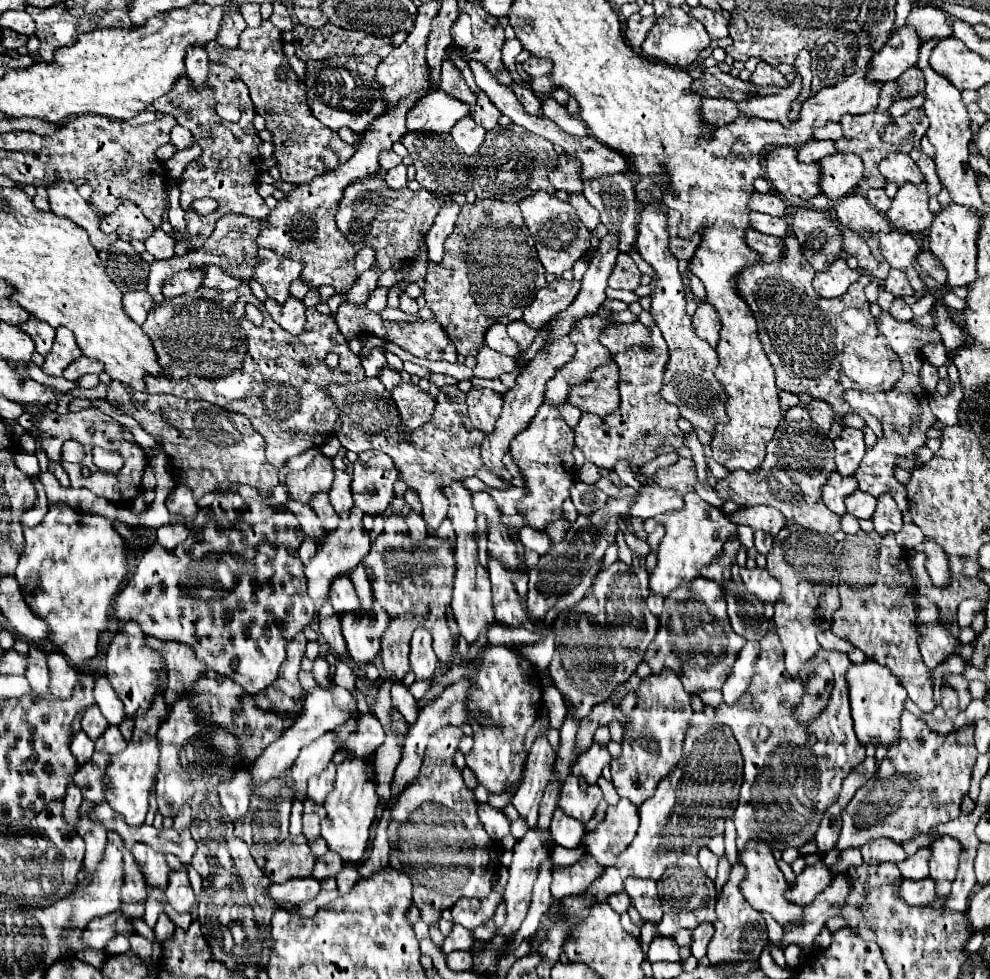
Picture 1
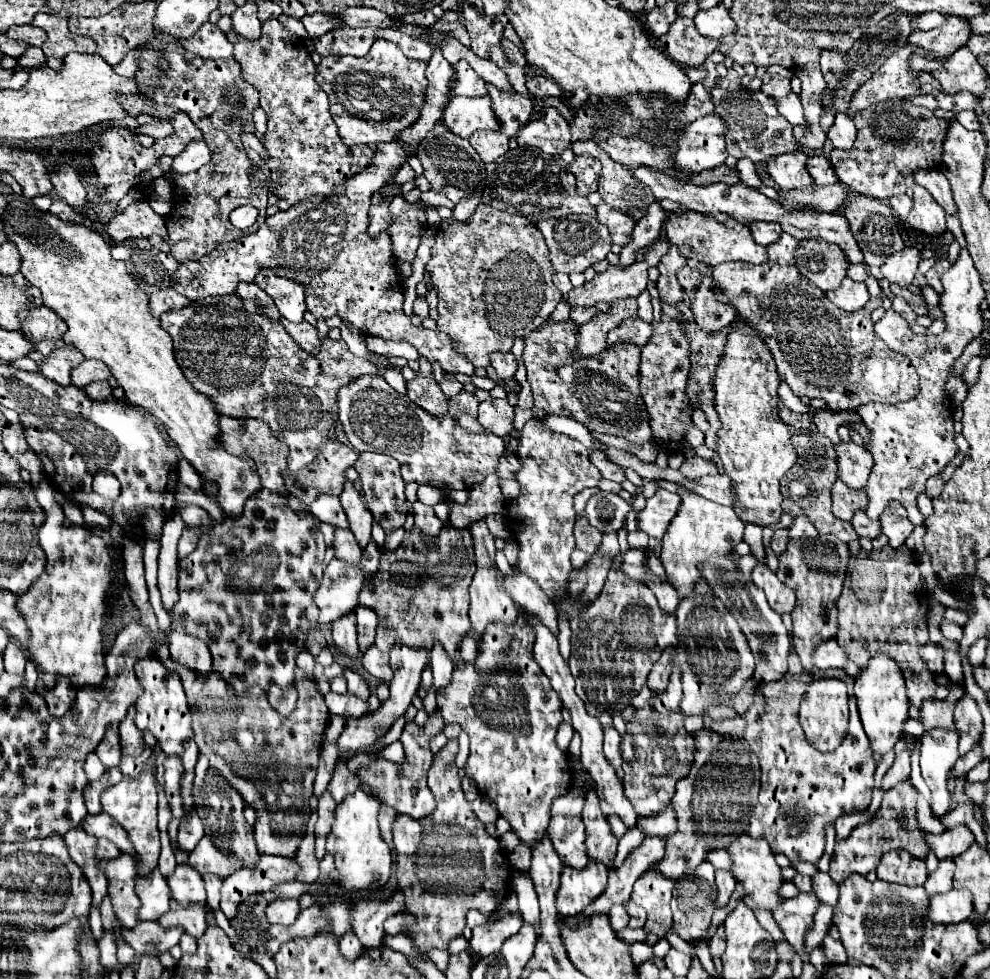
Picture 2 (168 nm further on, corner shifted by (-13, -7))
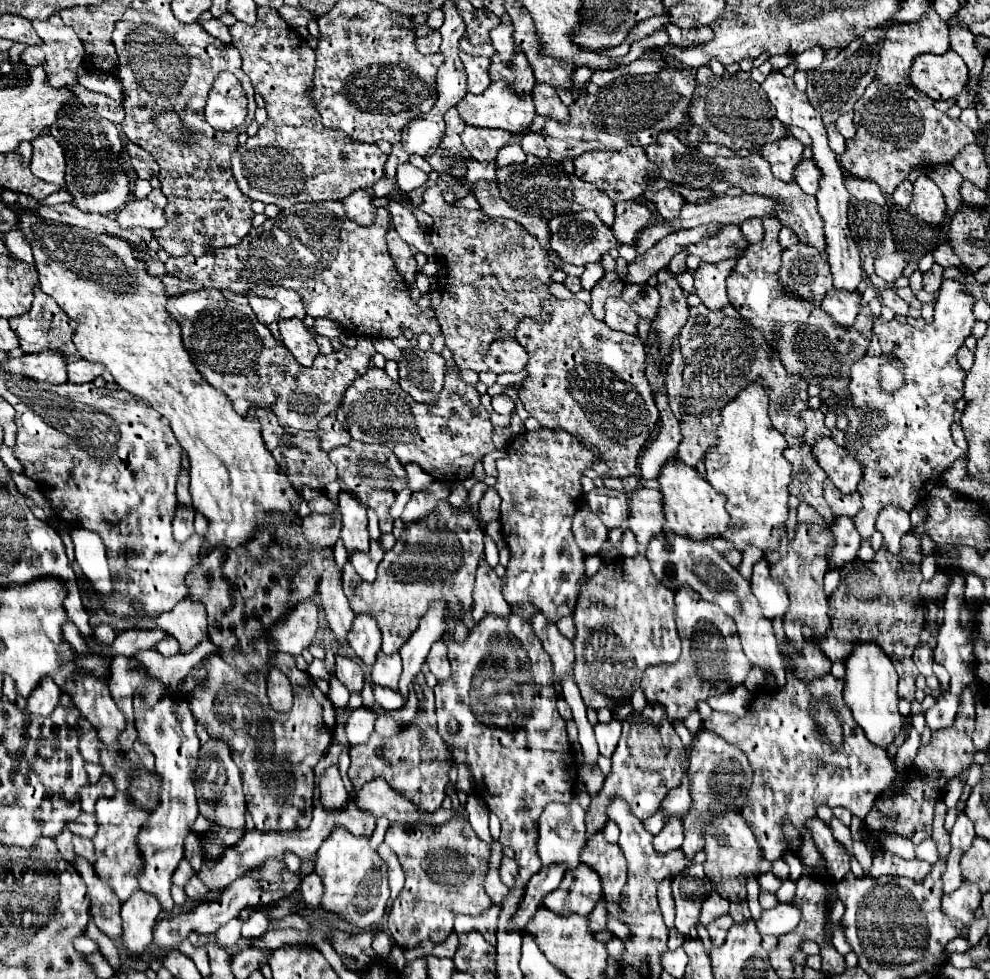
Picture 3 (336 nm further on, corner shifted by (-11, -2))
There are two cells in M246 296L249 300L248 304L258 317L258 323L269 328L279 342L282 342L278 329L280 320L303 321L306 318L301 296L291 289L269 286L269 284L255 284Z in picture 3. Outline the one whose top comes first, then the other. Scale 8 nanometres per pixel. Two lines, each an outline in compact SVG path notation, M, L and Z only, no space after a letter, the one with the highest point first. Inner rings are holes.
M255 284L251 287L250 293L266 299L275 299L281 306L280 320L306 318L305 307L301 296L295 291L278 286L269 286L269 284Z
M248 292L246 294L249 300L249 305L255 316L258 317L258 323L262 323L265 327L271 330L273 336L282 342L281 334L279 333L278 323L280 323L281 306L275 299L266 299L266 297L258 297L257 295Z

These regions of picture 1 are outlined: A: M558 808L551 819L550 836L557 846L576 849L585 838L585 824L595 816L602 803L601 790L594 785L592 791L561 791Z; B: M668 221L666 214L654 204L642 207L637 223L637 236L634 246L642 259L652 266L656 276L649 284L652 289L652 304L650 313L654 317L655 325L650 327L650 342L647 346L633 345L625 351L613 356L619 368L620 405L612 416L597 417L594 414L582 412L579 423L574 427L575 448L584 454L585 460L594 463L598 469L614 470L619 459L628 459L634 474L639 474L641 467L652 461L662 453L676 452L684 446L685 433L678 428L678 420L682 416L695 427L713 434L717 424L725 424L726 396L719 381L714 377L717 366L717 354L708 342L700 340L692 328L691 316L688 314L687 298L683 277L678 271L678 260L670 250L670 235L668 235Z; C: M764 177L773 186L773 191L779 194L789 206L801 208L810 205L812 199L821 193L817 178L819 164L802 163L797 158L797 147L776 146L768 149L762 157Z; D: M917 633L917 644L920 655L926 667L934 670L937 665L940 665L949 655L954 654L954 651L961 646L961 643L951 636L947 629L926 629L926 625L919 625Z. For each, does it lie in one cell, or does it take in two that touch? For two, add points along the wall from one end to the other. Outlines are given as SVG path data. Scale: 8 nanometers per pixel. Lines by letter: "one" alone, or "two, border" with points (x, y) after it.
A: two, border (558, 808), (571, 816), (584, 824)
B: two, border (655, 324), (667, 345), (668, 351), (660, 394), (677, 407), (680, 416)
C: one
D: one

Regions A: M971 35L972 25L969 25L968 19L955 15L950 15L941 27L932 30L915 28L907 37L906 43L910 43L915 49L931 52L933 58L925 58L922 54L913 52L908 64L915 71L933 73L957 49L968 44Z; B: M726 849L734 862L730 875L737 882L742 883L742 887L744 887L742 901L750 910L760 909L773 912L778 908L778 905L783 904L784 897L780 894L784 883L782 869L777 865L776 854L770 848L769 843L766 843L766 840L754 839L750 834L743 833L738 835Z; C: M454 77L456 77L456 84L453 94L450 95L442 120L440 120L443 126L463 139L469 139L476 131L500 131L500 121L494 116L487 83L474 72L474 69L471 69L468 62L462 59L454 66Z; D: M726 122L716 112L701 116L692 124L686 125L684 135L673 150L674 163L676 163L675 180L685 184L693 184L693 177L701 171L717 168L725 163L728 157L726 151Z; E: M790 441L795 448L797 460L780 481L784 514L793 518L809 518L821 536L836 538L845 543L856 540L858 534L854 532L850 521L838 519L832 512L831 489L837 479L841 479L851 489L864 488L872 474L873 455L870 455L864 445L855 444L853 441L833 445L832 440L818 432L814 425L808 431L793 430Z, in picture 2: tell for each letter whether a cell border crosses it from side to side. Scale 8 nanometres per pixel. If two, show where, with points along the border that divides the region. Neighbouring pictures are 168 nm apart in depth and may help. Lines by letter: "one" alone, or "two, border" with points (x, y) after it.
A: one
B: one
C: two, border (453, 94), (465, 96), (487, 95)
D: one
E: two, border (835, 445), (834, 452), (836, 454), (839, 478)

